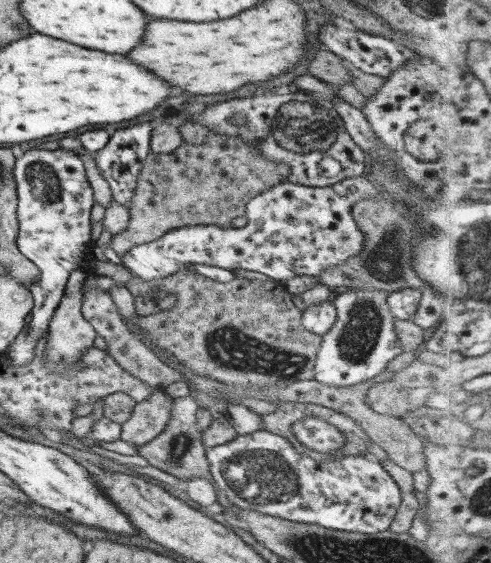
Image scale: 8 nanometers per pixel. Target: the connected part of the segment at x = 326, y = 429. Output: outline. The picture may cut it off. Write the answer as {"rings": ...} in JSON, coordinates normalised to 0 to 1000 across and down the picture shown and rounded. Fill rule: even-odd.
{"rings":[[[617,742],[591,762],[607,787],[646,805],[682,805],[703,790],[705,774],[654,742]]]}

